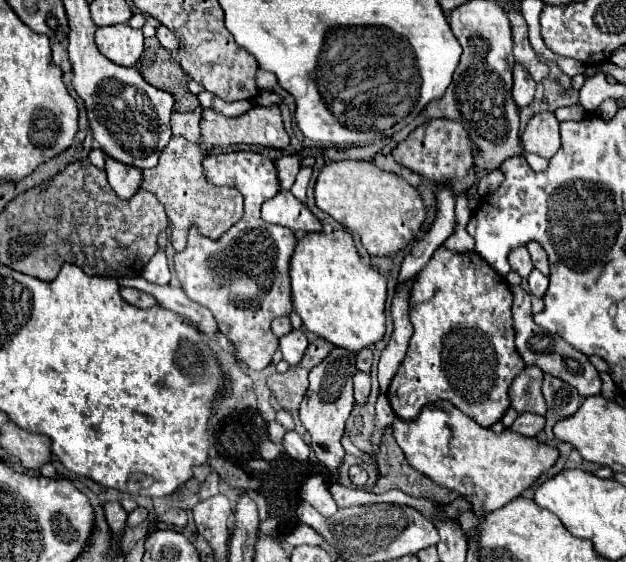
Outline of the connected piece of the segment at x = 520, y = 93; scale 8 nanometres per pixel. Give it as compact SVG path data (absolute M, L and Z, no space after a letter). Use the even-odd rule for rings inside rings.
M515 62L513 66L513 100L517 106L529 106L533 102L533 94L535 94L535 80L531 78L531 74Z

